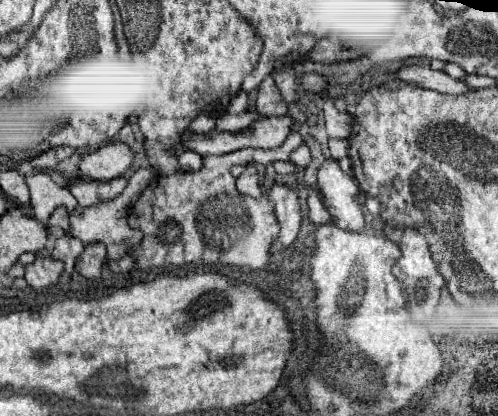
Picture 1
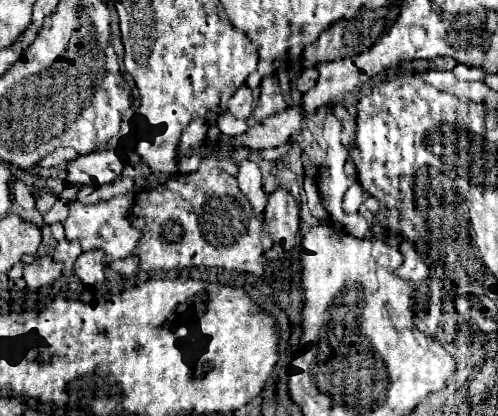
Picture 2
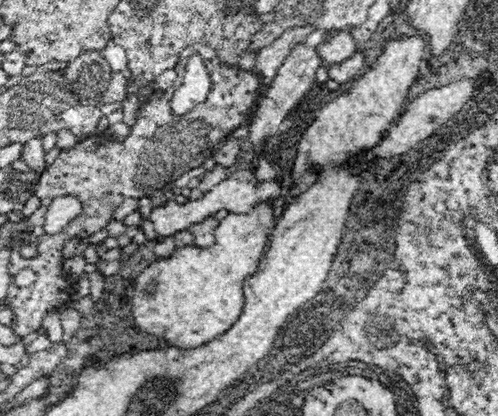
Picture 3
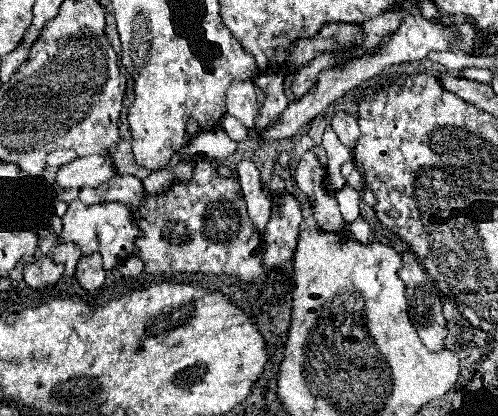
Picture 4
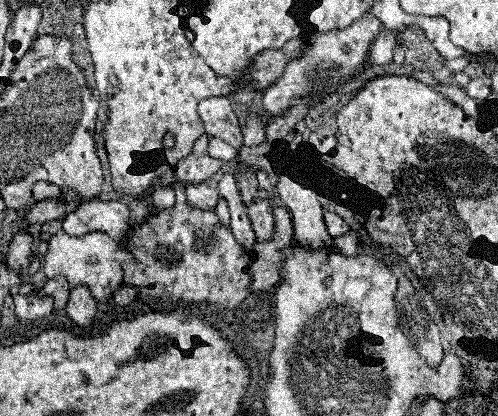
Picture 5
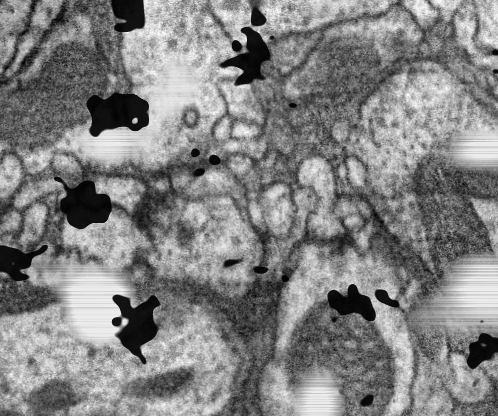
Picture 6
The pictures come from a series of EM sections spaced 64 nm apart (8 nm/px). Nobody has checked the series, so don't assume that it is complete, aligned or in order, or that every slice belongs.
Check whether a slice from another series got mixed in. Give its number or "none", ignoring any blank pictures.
3

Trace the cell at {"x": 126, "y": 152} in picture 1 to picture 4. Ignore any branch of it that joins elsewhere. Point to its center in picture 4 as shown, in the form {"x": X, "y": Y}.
{"x": 90, "y": 171}

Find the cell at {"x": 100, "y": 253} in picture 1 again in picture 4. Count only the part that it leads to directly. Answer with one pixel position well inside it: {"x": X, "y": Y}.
{"x": 90, "y": 274}

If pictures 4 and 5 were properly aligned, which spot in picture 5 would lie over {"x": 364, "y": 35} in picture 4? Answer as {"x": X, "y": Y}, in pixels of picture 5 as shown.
{"x": 336, "y": 45}

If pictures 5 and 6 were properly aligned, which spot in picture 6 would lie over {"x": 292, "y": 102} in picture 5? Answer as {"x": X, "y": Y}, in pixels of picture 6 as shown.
{"x": 316, "y": 89}

